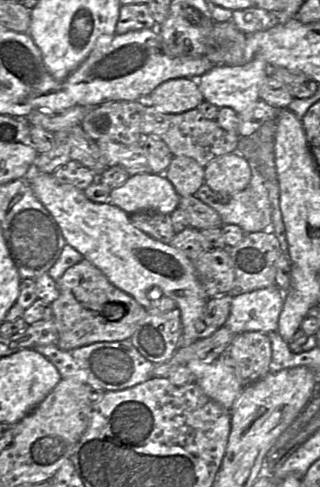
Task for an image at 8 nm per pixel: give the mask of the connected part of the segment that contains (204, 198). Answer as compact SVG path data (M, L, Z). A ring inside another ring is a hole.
M252 134L240 139L240 145L237 152L240 153L251 166L252 176L248 186L244 190L232 195L229 202L225 204L219 201L217 194L206 183L203 183L194 195L203 203L217 211L221 217L223 225L238 225L246 233L270 230L272 226L271 203L269 200L268 191L264 184L264 177L257 167Z

